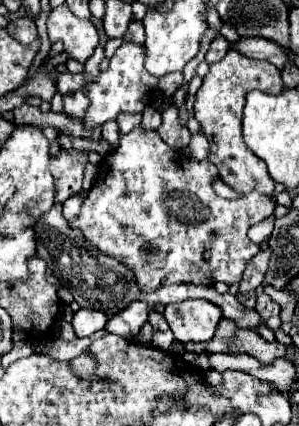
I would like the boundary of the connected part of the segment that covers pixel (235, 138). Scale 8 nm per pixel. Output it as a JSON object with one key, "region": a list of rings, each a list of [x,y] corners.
{"region":[[[229,50],[223,60],[209,66],[209,72],[203,78],[201,88],[197,90],[193,110],[195,118],[203,128],[203,134],[211,144],[209,160],[217,166],[221,180],[241,194],[259,190],[261,194],[275,198],[275,182],[267,172],[267,164],[255,154],[251,154],[251,150],[245,146],[241,136],[243,104],[247,92],[251,90],[261,90],[265,94],[279,94],[283,90],[279,70],[273,64],[267,64],[265,60],[251,60],[235,50]]]}

